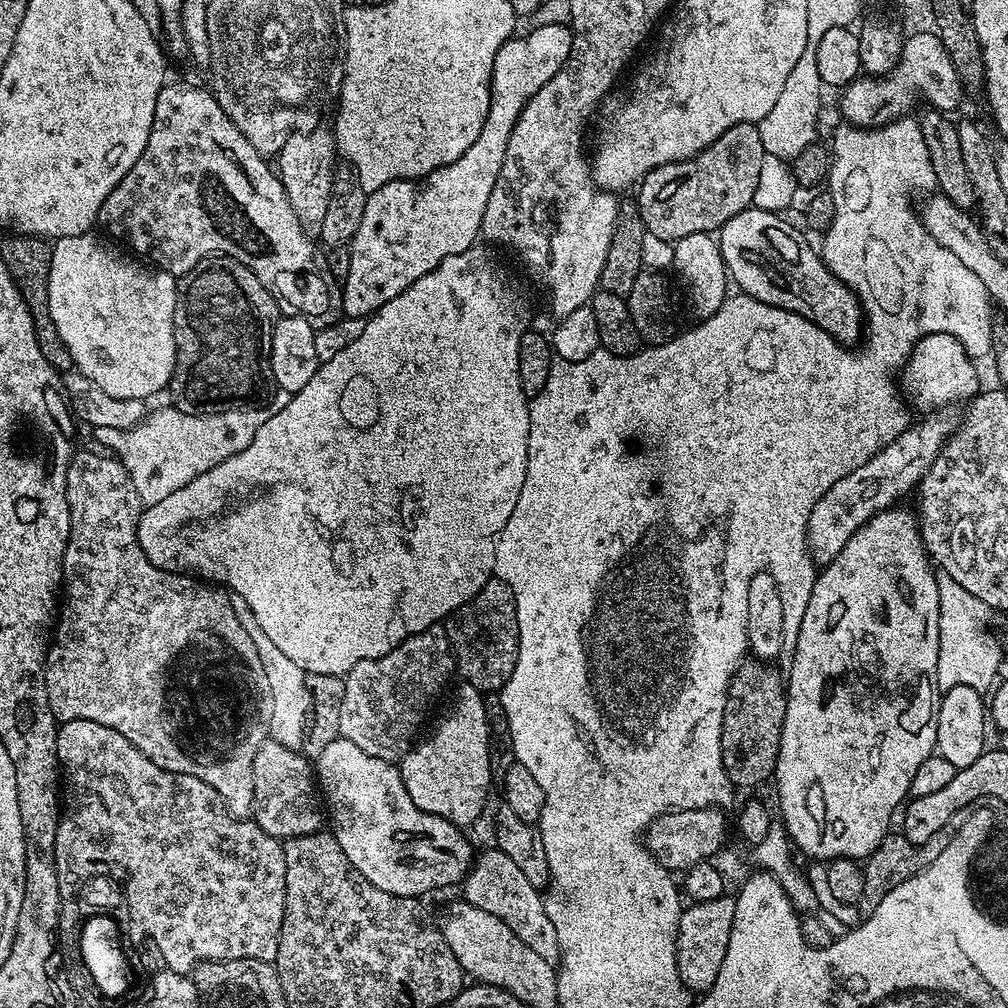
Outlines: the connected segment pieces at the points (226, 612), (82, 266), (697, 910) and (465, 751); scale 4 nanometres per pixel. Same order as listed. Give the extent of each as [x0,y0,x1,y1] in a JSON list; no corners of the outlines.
[[44,450,270,778],[50,234,178,401],[676,894,735,994],[398,682,494,826]]

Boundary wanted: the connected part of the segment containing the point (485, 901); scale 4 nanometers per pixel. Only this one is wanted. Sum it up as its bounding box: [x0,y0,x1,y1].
[462,846,561,965]

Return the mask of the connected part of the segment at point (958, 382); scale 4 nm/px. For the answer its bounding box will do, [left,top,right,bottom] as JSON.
[898,332,981,414]

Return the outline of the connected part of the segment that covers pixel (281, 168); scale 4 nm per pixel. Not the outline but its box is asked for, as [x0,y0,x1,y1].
[274,127,338,234]

